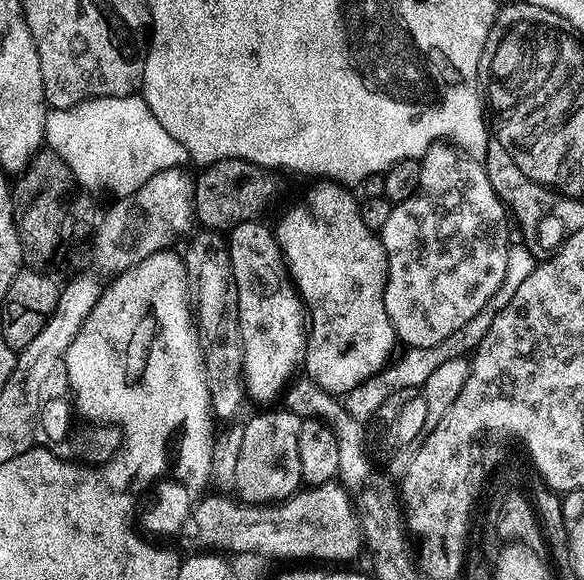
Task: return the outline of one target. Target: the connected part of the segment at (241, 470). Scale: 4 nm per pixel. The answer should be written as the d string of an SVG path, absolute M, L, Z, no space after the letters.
M283 407L254 416L241 428L236 467L232 471L237 496L243 502L265 505L284 501L303 484L300 471L300 427L303 420Z

